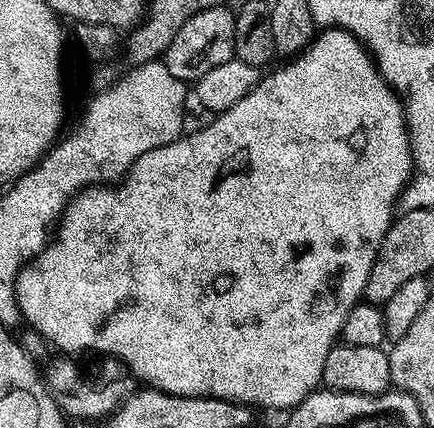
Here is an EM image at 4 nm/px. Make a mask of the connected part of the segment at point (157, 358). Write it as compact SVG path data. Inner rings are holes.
M340 28L322 29L300 54L282 62L285 63L278 70L270 69L268 71L270 74L266 73L258 82L257 87L247 96L243 96L243 100L239 100L239 104L235 104L235 108L227 108L221 114L216 115L212 120L209 120L213 122L207 123L202 130L197 130L194 134L186 133L163 148L157 148L139 156L139 160L129 169L127 177L121 184L123 186L119 190L113 191L113 188L94 187L82 191L70 203L69 209L62 219L61 229L63 228L63 230L60 232L57 242L56 240L52 241L18 275L18 301L22 304L22 317L30 322L51 345L65 350L61 352L69 356L77 356L80 350L98 350L101 354L114 354L115 357L122 358L129 365L130 371L128 370L128 373L134 379L140 380L142 378L146 387L161 390L165 394L178 394L184 398L222 398L228 402L241 402L250 408L266 406L269 410L285 412L298 406L308 394L314 393L322 385L323 363L327 361L327 352L331 352L333 345L341 338L341 329L347 320L347 312L351 312L351 308L362 301L367 278L371 276L371 268L375 264L379 248L393 224L395 217L393 205L395 207L398 205L401 194L404 193L405 187L410 185L415 174L414 148L407 125L407 111L398 91L389 85L389 81L381 74L365 43L360 42L354 34Z

